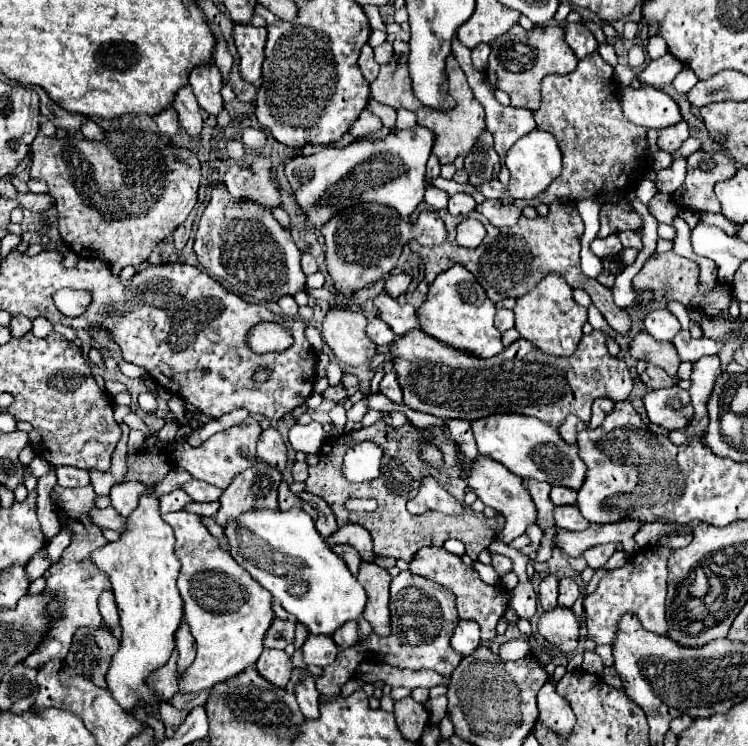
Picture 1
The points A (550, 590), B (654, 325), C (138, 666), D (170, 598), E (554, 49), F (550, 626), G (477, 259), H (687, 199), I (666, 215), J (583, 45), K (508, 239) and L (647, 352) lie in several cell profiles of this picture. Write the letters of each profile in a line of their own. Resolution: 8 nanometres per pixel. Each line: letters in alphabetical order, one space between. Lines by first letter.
A
B
C D
E
F
G K
H
I
J
L

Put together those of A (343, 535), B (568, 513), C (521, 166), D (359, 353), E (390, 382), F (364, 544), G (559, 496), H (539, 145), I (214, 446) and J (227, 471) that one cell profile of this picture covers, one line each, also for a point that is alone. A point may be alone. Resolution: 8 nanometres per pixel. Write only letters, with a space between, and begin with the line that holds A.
A F
B
C H
D
E
G
I J

